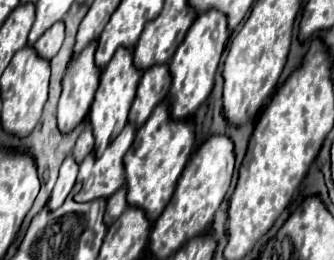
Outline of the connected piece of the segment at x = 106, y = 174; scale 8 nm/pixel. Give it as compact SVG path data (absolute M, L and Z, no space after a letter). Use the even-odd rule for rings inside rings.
M128 123L122 133L106 147L106 151L96 159L92 169L92 153L80 163L78 181L82 183L76 201L92 201L98 197L110 197L124 183L124 165L122 157L134 141L136 127ZM94 175L94 177L92 177Z

